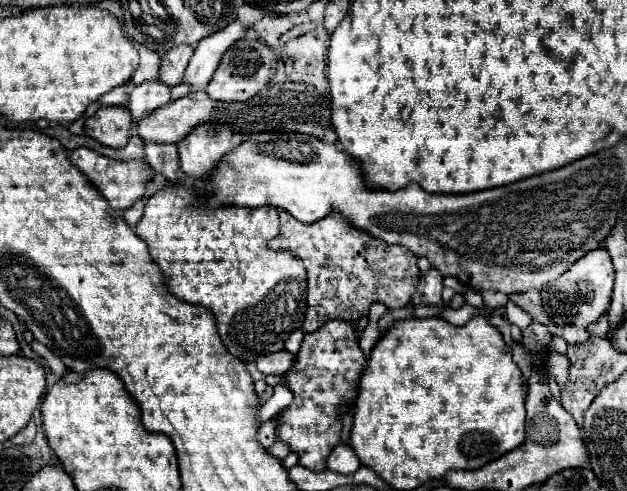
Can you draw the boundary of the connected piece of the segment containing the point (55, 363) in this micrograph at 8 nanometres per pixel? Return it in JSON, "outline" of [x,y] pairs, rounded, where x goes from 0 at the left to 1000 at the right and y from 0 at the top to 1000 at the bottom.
{"outline":[[[53,695],[53,699],[49,699],[49,711],[75,735],[75,743],[78,743],[78,752],[81,752],[85,760],[100,764],[100,760],[107,756],[107,752],[104,752],[104,743],[100,743],[100,735],[97,735],[85,715],[78,715],[72,703],[65,703],[62,695]]]}

